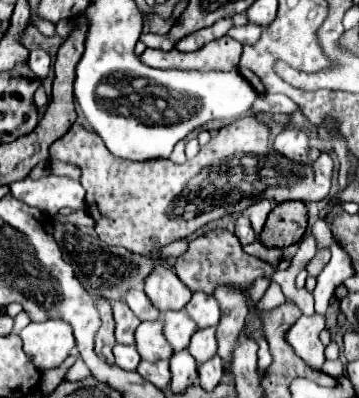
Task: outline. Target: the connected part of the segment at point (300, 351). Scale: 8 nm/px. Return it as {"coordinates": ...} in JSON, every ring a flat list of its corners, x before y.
{"coordinates":[[313,313,311,317,301,315,297,323,287,331,287,341,293,351,313,369,321,369,325,361,325,345,319,341,319,333,325,329,325,315]]}

